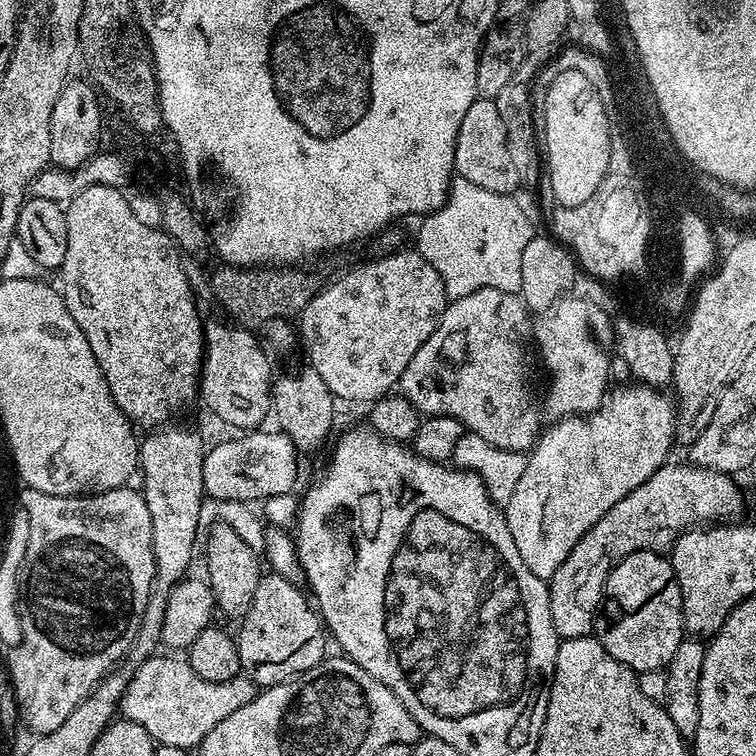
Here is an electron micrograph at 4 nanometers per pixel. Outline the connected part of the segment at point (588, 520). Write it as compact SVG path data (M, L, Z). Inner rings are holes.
M637 382L629 383L625 388L613 387L608 395L605 396L604 403L595 412L566 416L557 419L553 423L556 424L553 428L545 427L541 431L534 447L527 453L528 465L526 470L522 470L522 478L518 478L518 486L515 487L514 494L510 497L510 502L503 505L502 511L506 522L510 526L514 546L518 546L518 554L522 558L522 562L526 562L526 570L530 570L530 574L534 574L539 580L545 582L551 580L554 570L558 570L558 566L562 566L562 562L566 562L570 550L574 550L577 542L594 526L594 522L598 522L598 518L602 518L602 514L606 514L606 510L610 510L610 506L622 502L622 498L626 498L626 494L630 494L638 486L642 486L642 482L646 482L646 478L650 478L660 467L669 463L670 456L668 456L668 451L671 450L672 442L674 443L674 437L677 435L677 405L671 395L669 397L663 396L662 393L664 392L659 387L649 387L646 384Z

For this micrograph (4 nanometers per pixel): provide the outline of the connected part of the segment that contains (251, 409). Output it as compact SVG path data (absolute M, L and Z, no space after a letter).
M235 323L204 325L204 367L200 369L200 382L198 396L208 408L216 411L216 416L224 424L229 424L236 430L256 430L261 427L264 419L269 419L272 406L272 386L274 371L268 356L264 353L262 345L256 341L257 333L247 328L237 326Z

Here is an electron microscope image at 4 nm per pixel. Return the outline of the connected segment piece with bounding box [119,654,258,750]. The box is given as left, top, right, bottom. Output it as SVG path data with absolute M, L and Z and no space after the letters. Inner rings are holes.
M176 654L160 655L149 656L131 673L119 706L123 719L138 722L138 726L142 726L149 732L157 745L165 744L189 750L195 749L204 741L206 734L210 734L210 730L214 730L214 726L218 726L218 722L222 722L222 718L230 718L230 714L234 714L234 710L246 706L246 702L250 702L256 697L257 685L243 674L230 678L226 682L206 682L206 678L198 678L198 674L194 674L187 659L180 657L179 660L176 657L179 655Z

